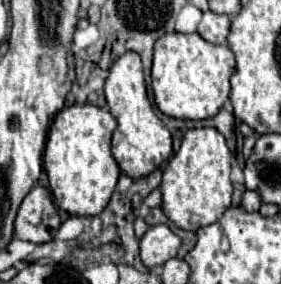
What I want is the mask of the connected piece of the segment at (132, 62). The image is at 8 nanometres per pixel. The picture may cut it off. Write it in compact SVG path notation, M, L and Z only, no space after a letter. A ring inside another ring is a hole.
M125 51L111 65L109 77L105 79L105 97L111 115L117 119L117 129L113 133L113 157L121 171L133 179L145 177L151 169L157 169L163 161L171 157L171 133L163 121L153 113L145 91L141 57L135 51Z

